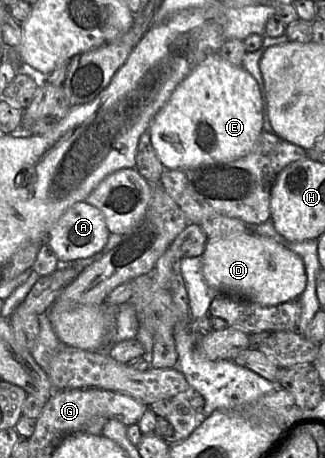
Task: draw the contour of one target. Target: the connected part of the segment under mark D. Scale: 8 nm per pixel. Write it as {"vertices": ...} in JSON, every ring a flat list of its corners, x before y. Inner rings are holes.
{"vertices":[[246,231,235,237,207,240,200,256,207,285,217,294,234,295,262,306,298,299,307,284,302,258,272,238]]}

